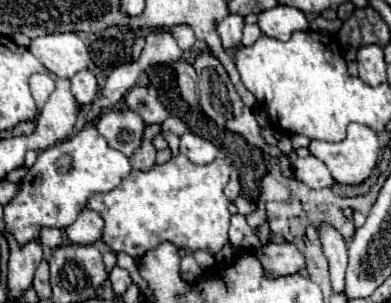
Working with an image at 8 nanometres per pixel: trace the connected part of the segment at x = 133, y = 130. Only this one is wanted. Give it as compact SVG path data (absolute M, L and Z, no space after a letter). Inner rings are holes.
M129 107L105 111L97 121L97 131L111 149L125 153L127 157L139 147L143 135L143 119Z

